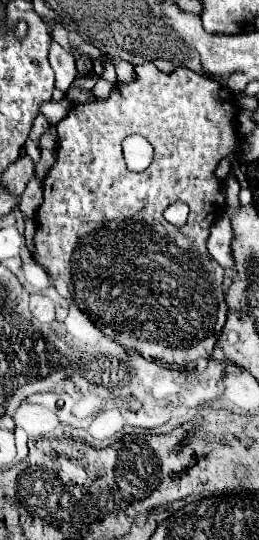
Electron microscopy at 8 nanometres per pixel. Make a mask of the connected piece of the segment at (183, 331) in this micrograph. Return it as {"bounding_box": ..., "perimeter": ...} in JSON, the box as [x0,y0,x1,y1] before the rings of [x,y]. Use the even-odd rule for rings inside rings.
{"bounding_box":[35,62,237,370],"perimeter":[[[145,62],[141,66],[135,66],[135,80],[133,82],[119,82],[113,86],[107,100],[93,100],[85,104],[77,104],[69,110],[69,114],[57,124],[57,162],[53,170],[49,172],[47,180],[43,182],[45,200],[41,208],[37,210],[37,234],[35,234],[35,260],[49,270],[53,280],[63,280],[69,288],[71,300],[89,316],[89,320],[111,340],[115,340],[119,346],[123,346],[129,352],[139,352],[145,360],[161,360],[167,364],[175,364],[181,370],[195,366],[201,360],[209,360],[215,348],[215,342],[219,340],[219,334],[223,330],[223,322],[227,322],[227,304],[225,304],[225,292],[227,292],[227,278],[225,270],[207,254],[207,234],[211,224],[215,222],[217,212],[225,210],[225,184],[215,176],[215,170],[219,162],[237,150],[237,132],[233,126],[235,116],[235,102],[227,88],[223,88],[219,82],[199,76],[187,68],[177,68],[171,74],[163,74],[155,68],[153,62]],[[127,134],[141,134],[155,150],[153,162],[143,172],[131,172],[125,166],[125,158],[121,152],[121,142],[127,138]],[[185,202],[189,206],[189,220],[183,228],[177,228],[169,224],[163,218],[163,210],[169,204]],[[93,212],[107,212],[101,216],[101,220],[93,220]]]}

